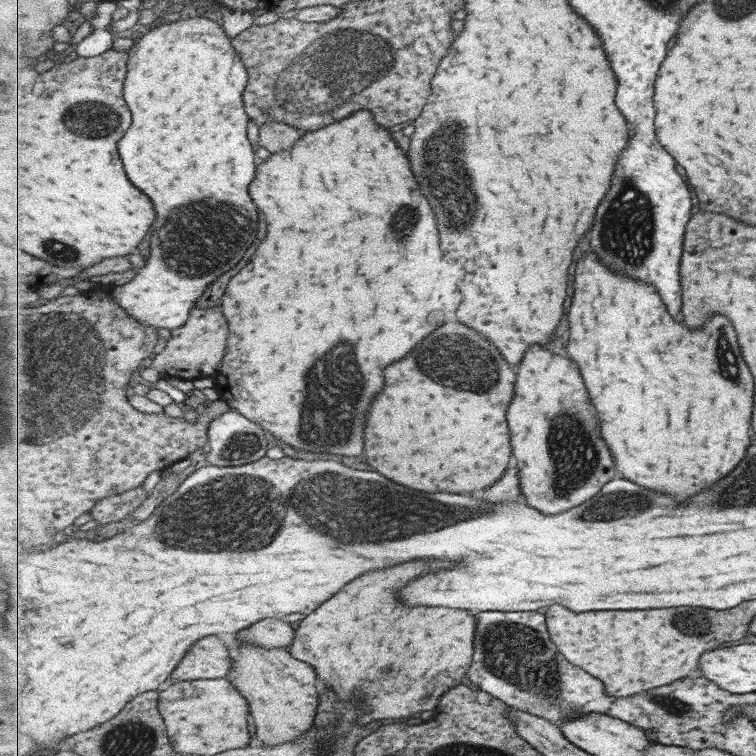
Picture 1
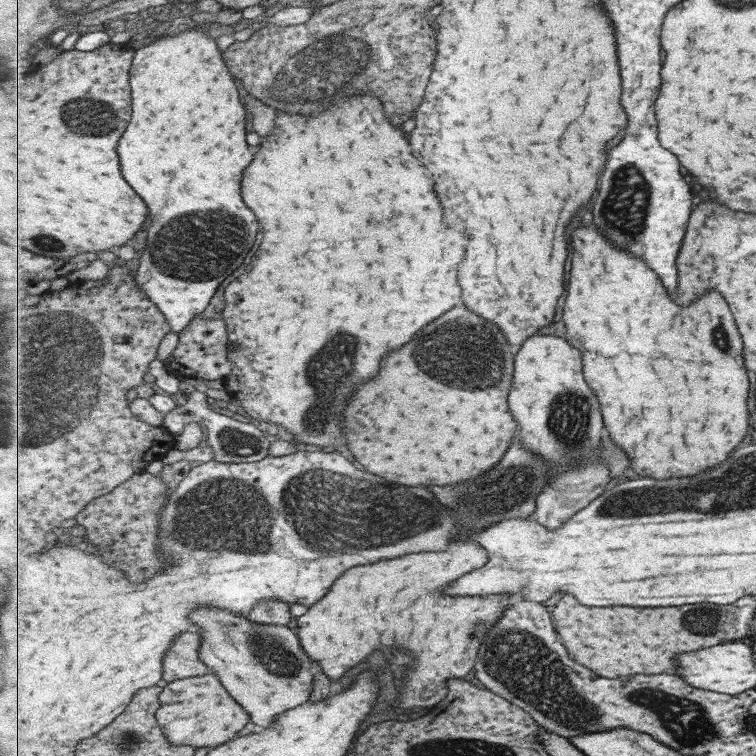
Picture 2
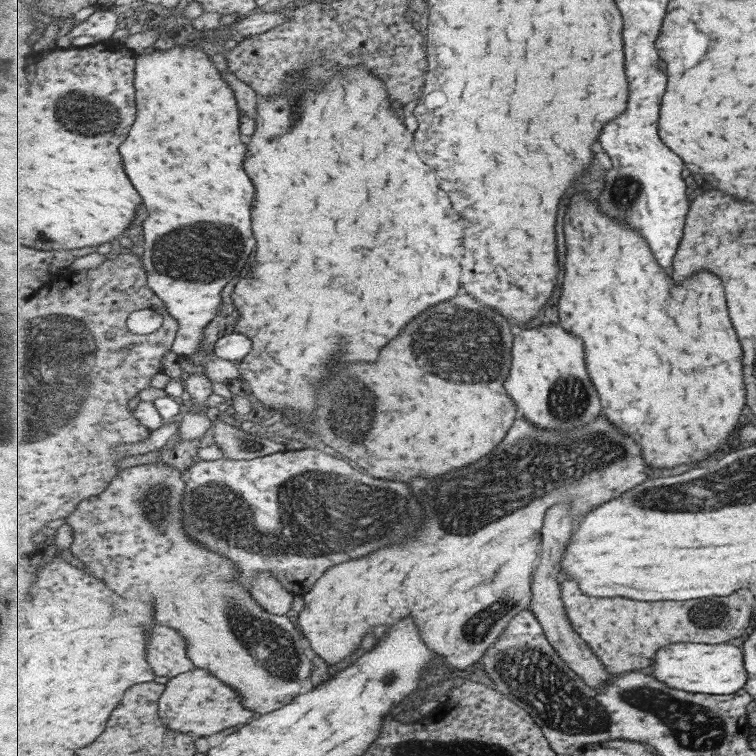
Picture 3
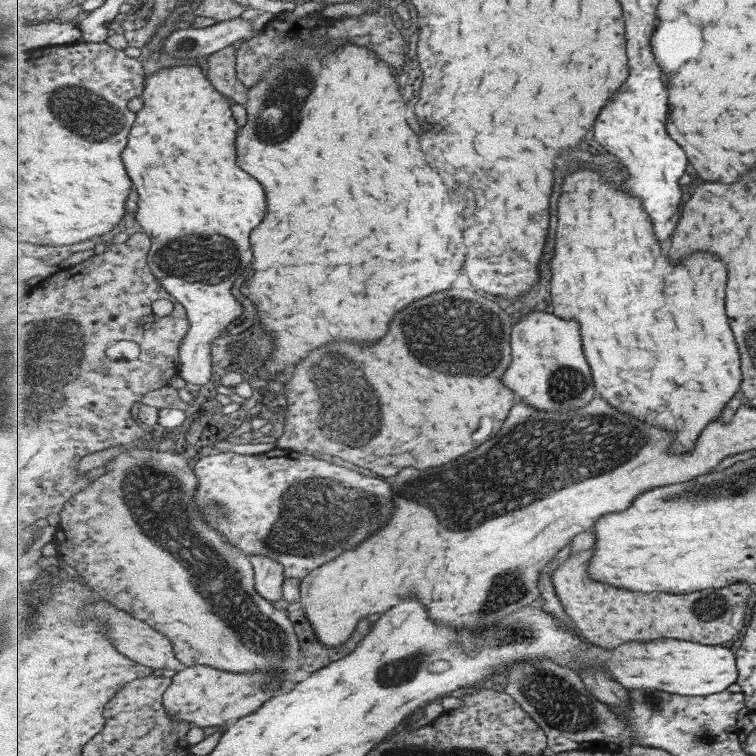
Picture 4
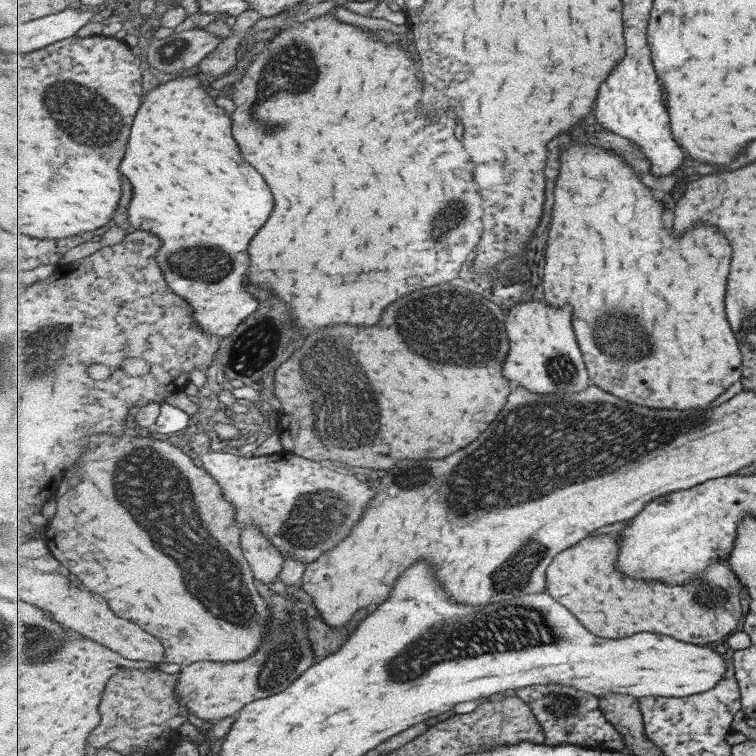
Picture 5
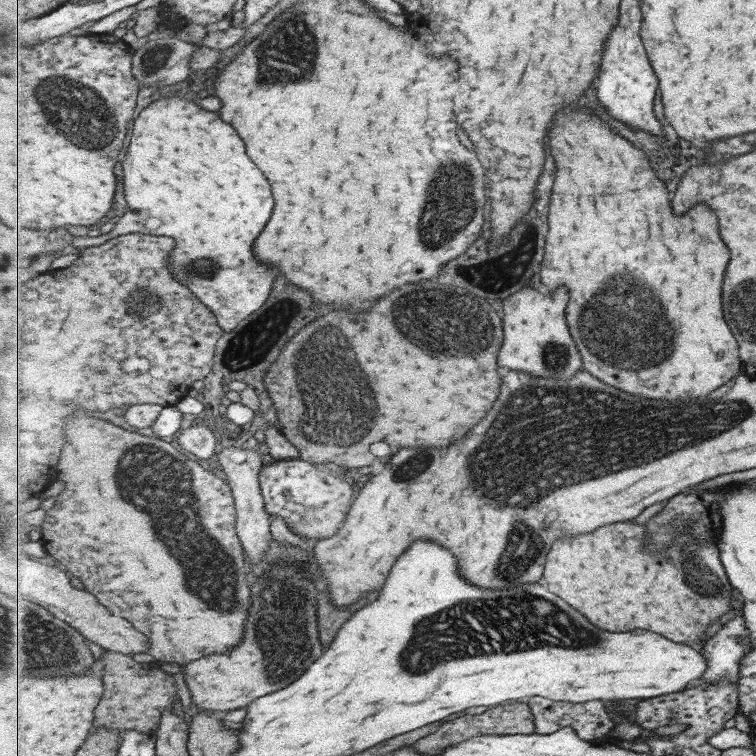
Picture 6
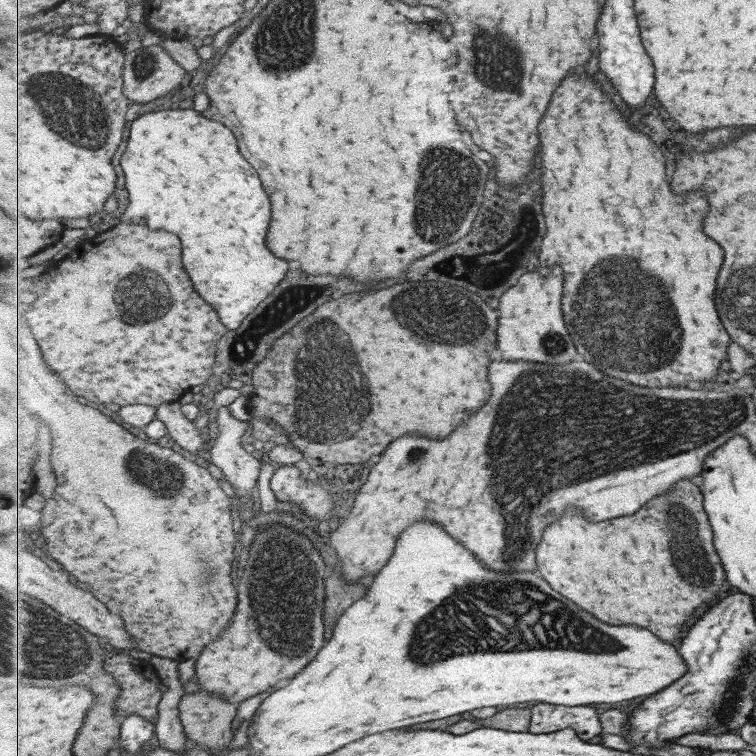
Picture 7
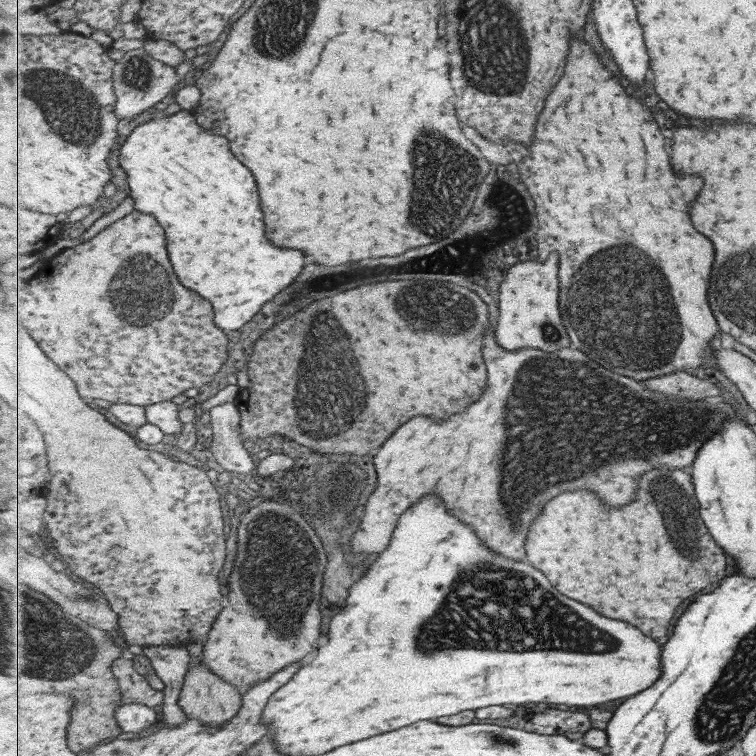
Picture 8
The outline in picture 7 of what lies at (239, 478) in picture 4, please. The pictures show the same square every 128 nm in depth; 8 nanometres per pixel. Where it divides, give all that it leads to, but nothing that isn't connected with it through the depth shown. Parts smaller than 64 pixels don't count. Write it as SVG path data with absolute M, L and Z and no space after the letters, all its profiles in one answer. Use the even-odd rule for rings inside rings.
M179 401L161 404L157 407L157 411L157 420L163 420L167 423L169 436L175 443L183 446L185 451L199 452L207 446L206 432L201 432L205 429L197 427L193 421L186 418ZM298 465L276 466L270 488L278 500L297 502L316 520L331 520L337 514L335 494L305 477Z

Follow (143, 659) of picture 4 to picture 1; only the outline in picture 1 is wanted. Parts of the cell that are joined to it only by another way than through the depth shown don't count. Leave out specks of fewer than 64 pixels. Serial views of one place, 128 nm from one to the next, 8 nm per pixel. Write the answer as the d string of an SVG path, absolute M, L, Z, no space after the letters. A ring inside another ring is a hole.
M219 636L202 639L192 650L171 676L172 682L225 679L234 670L229 646Z

